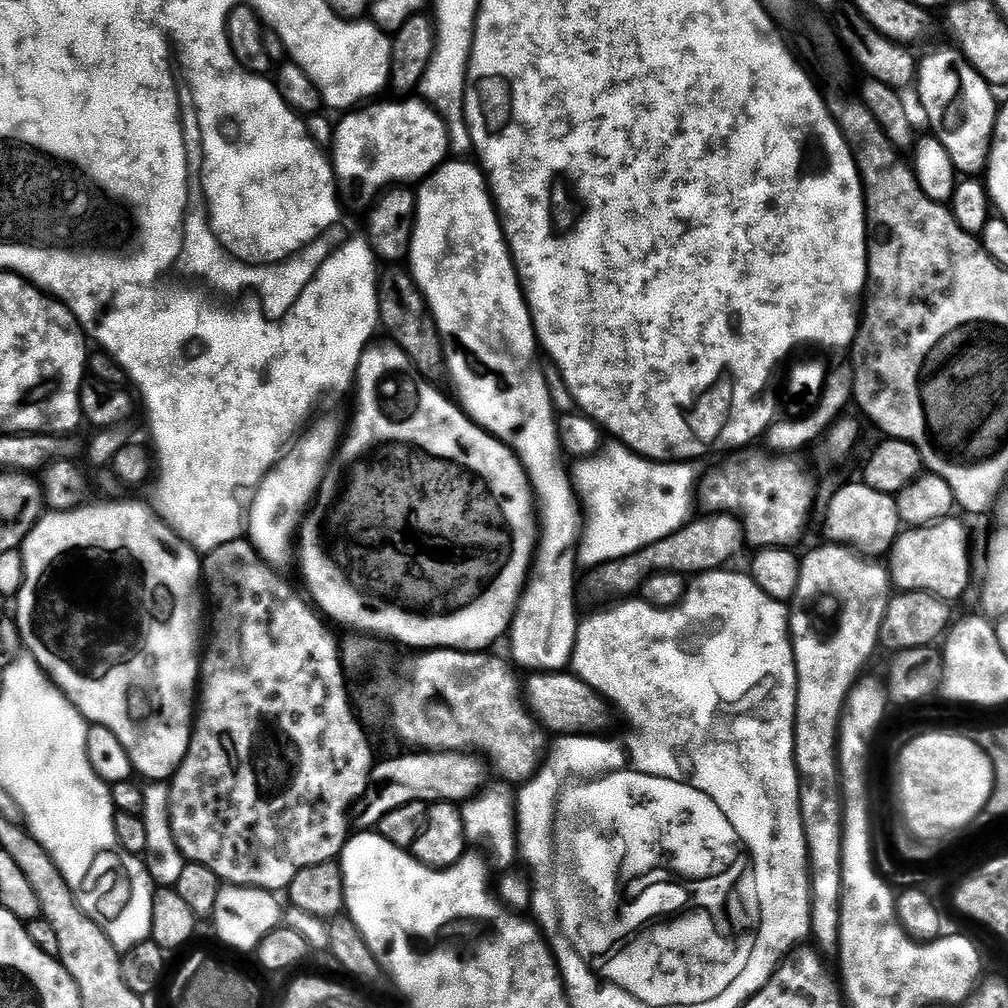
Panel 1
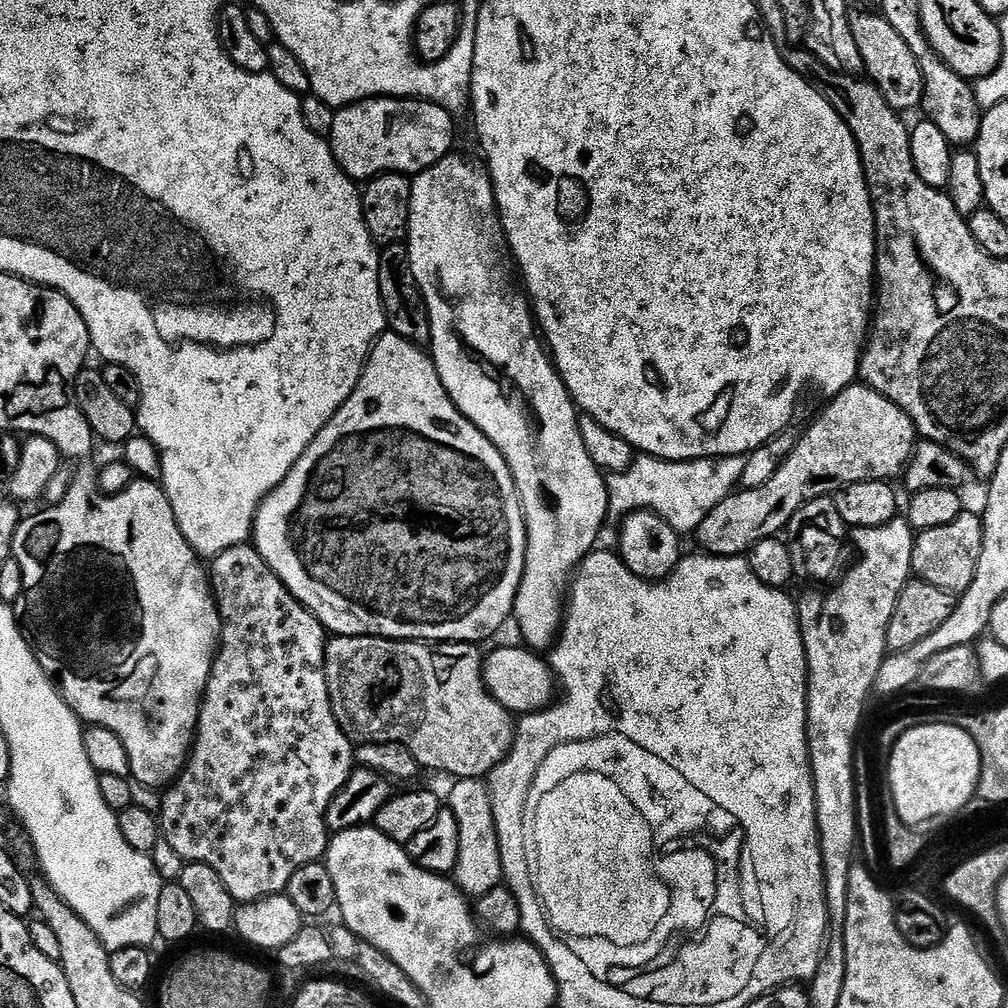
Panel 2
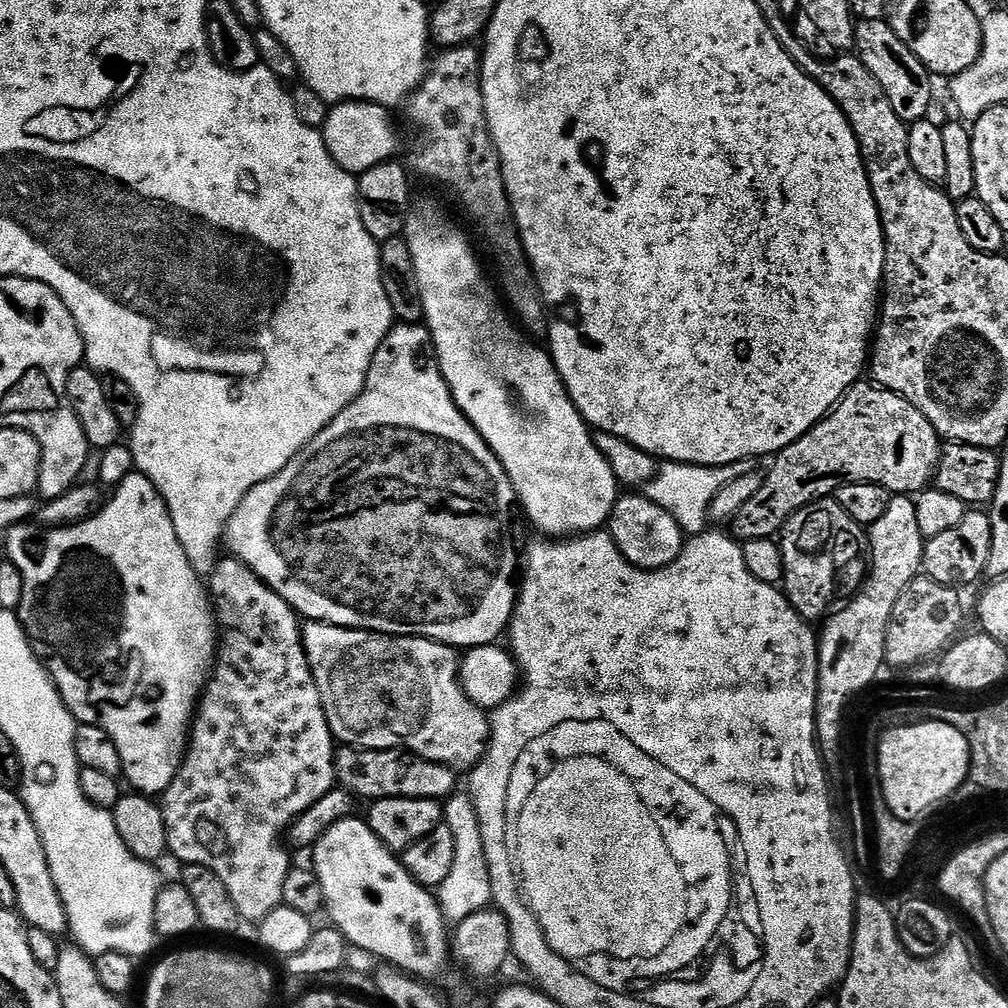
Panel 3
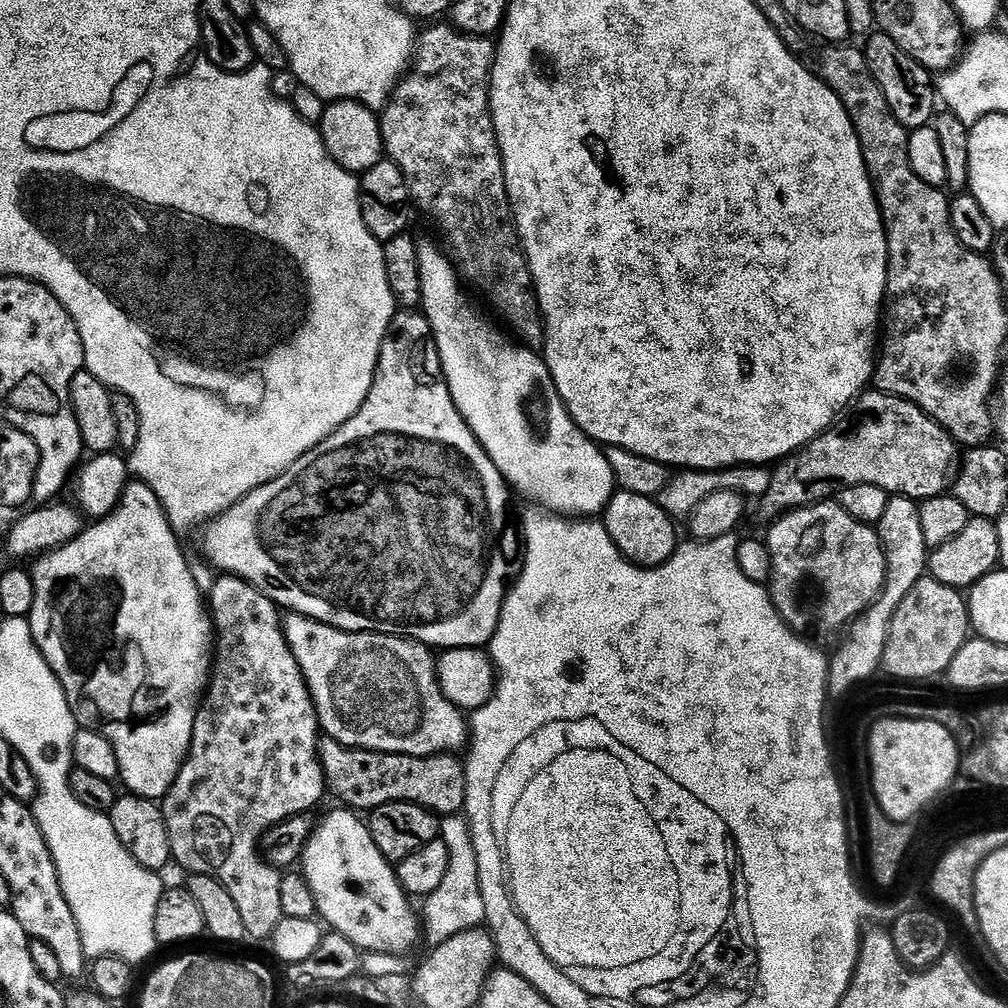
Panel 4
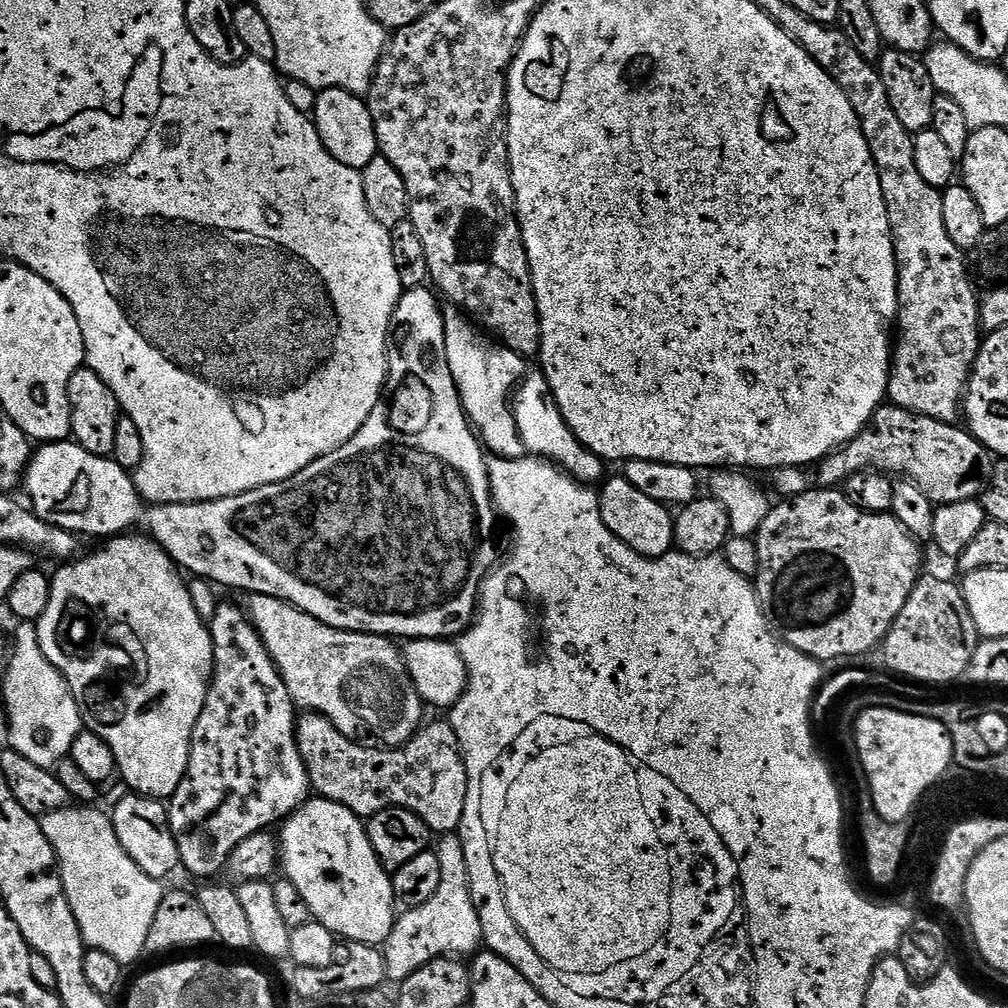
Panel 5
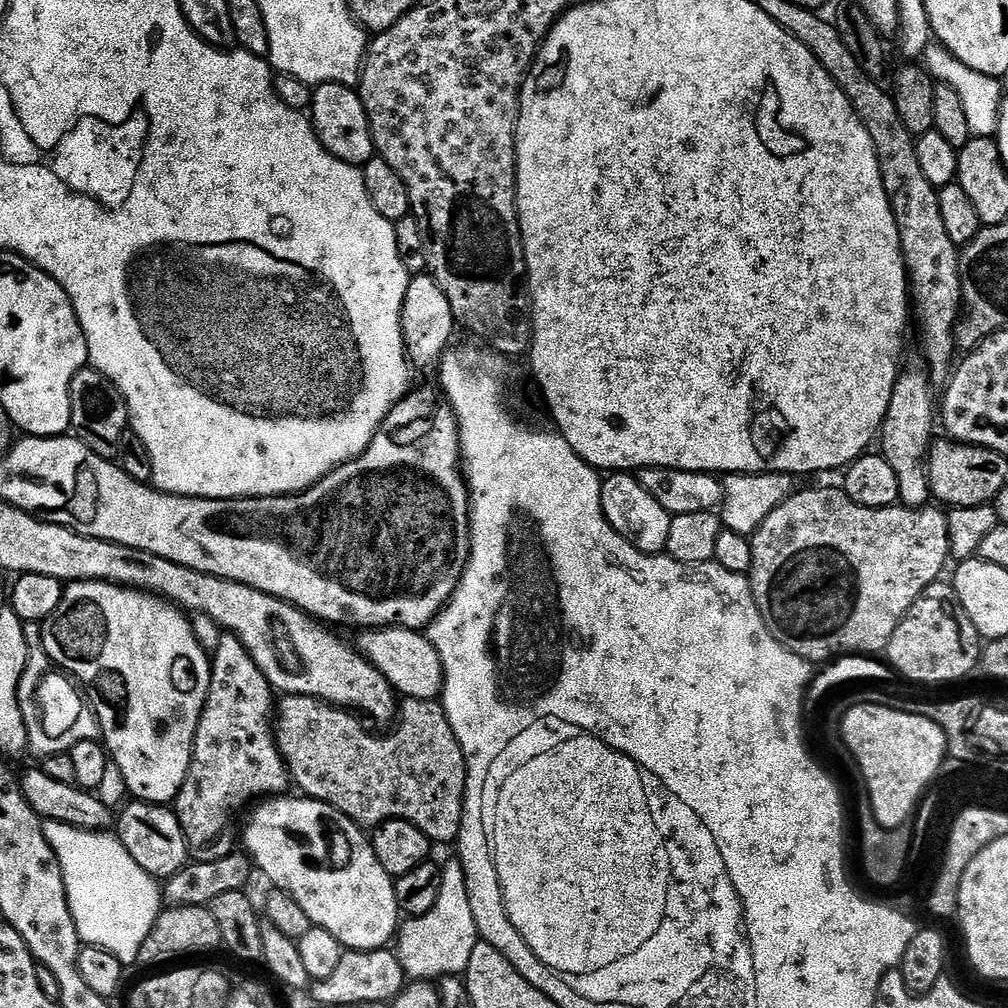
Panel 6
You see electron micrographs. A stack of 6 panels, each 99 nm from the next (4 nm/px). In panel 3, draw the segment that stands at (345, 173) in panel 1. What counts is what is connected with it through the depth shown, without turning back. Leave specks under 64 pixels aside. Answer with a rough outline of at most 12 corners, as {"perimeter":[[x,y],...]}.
{"perimeter":[[375,102],[329,107],[326,150],[359,174],[400,148],[393,113]]}

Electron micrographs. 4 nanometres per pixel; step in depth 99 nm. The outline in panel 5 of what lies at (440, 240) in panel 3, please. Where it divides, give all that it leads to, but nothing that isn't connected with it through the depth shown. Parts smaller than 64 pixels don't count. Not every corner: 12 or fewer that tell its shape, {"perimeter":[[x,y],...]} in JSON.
{"perimeter":[[443,309],[446,362],[487,451],[606,476],[531,359]]}

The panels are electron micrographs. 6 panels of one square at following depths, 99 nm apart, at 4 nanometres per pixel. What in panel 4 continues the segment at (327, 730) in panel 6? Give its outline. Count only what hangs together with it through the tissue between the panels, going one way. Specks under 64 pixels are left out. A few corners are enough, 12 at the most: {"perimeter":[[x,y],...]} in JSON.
{"perimeter":[[319,741],[327,791],[352,810],[465,811],[456,754],[399,756]]}

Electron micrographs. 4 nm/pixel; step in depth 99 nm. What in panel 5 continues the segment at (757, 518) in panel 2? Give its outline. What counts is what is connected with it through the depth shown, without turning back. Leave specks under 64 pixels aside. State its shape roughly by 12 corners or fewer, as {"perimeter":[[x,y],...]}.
{"perimeter":[[881,406],[819,461],[913,480],[939,506],[976,500],[993,453],[963,427]]}

